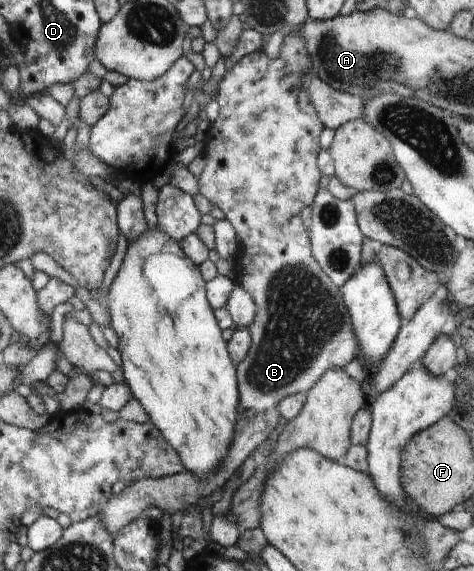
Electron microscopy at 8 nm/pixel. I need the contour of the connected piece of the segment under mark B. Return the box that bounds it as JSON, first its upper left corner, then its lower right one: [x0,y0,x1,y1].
[99,30,362,536]

